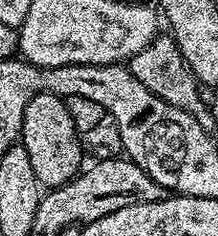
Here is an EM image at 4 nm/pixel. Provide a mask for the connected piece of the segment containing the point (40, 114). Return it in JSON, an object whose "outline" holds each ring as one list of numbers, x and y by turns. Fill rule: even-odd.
{"outline":[[39,93,29,99,25,107,21,143,29,151,29,164,40,186,55,189,73,180,84,168,85,146,81,135,73,127,66,100,55,93]]}

